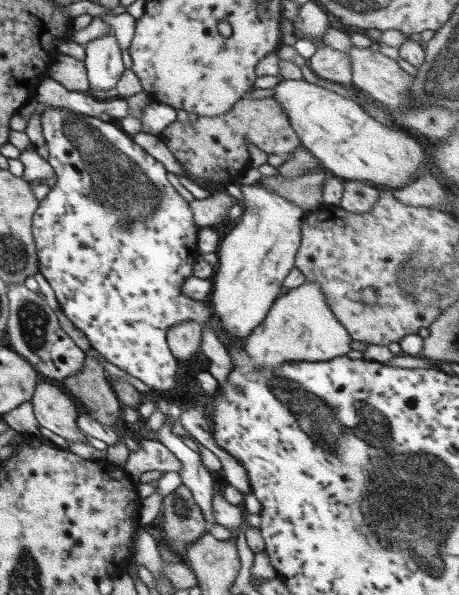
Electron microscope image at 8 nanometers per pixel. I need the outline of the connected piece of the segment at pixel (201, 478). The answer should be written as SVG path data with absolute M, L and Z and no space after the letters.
M169 420L165 421L156 435L159 442L171 450L173 454L176 454L182 462L183 468L179 474L183 484L191 489L195 503L201 508L208 526L215 525L215 518L213 518L213 512L211 512L211 501L213 501L213 495L215 495L213 489L215 482L211 472L204 468L201 455L187 447L182 439L173 435L171 421L169 422Z

